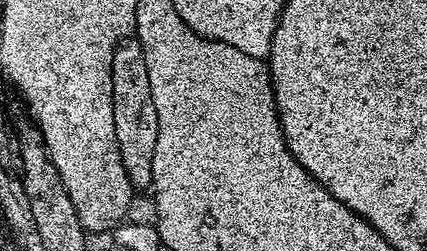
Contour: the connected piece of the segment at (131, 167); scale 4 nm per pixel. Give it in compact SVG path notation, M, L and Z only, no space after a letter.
M129 40L122 43L115 50L111 80L114 132L121 152L122 167L130 178L132 189L136 191L148 189L152 182L152 154L157 142L158 119L143 50L136 41Z

